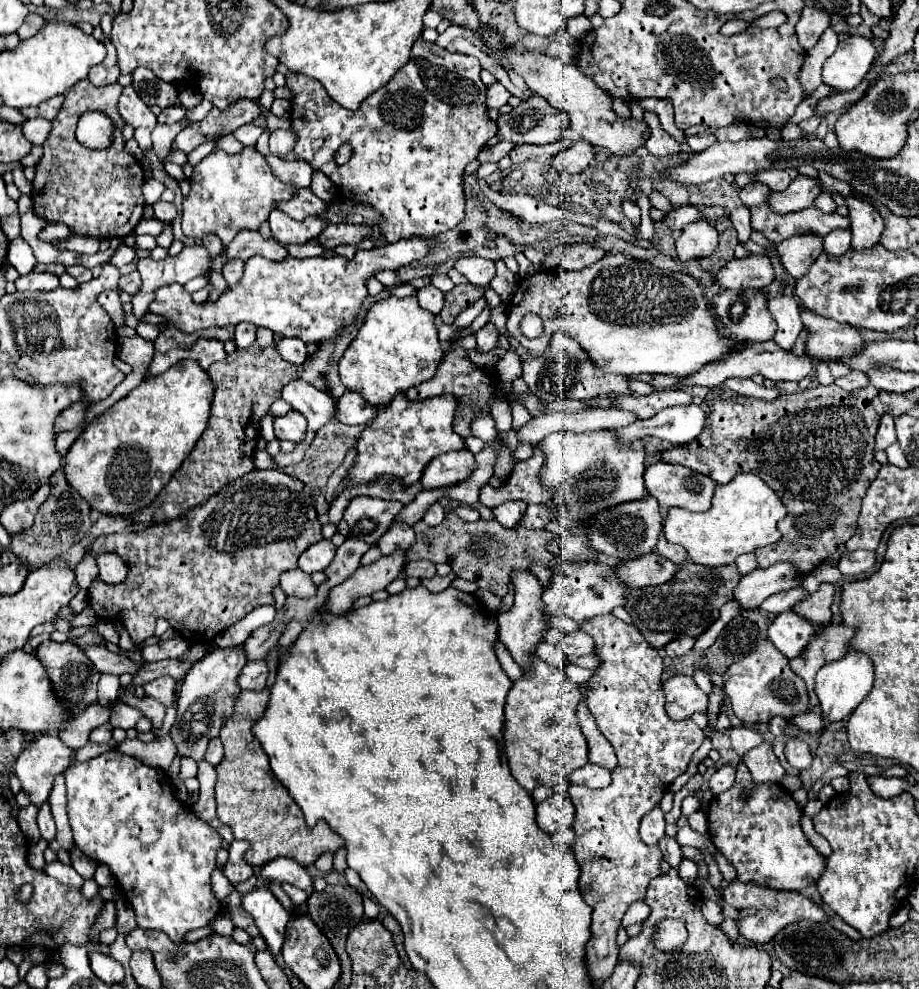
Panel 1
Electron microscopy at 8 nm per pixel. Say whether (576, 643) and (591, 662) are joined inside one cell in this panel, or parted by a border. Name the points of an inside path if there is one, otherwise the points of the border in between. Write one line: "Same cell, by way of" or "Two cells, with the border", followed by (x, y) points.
Two cells, with the border (566, 657), (577, 657), (595, 653)

